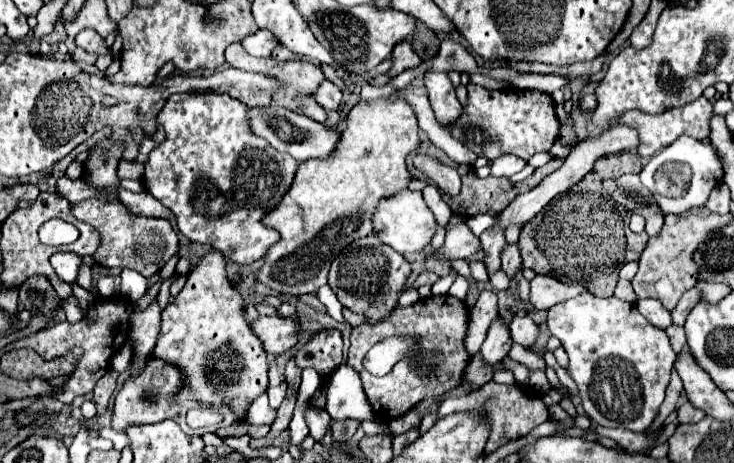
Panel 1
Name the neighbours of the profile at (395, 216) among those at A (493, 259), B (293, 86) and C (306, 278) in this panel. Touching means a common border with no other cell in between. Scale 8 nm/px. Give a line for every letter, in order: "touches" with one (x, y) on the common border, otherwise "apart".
A: apart
B: apart
C: touches (378, 202)

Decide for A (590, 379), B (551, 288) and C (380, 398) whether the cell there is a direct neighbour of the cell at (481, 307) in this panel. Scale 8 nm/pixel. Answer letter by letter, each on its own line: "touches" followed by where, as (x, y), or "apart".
A: apart
B: apart
C: touches (464, 334)

